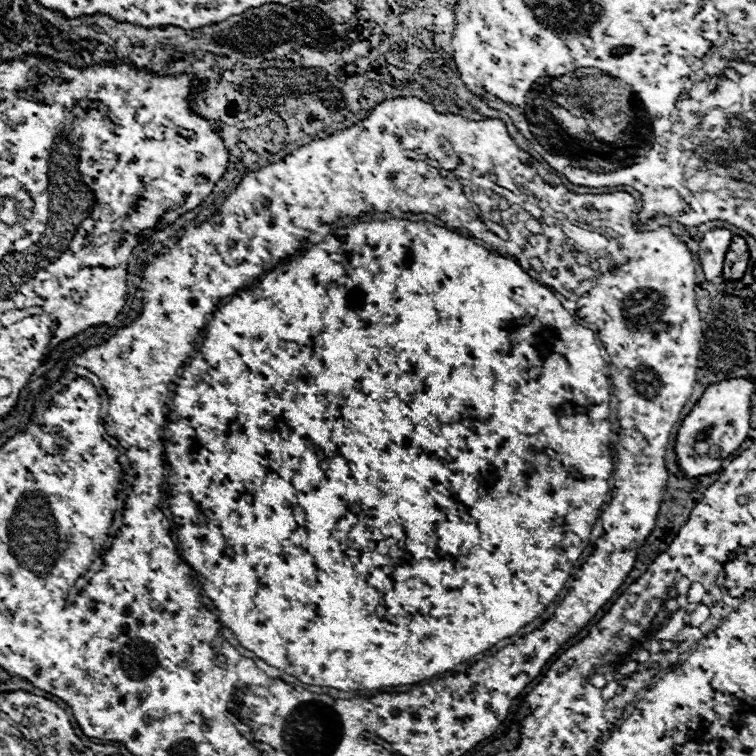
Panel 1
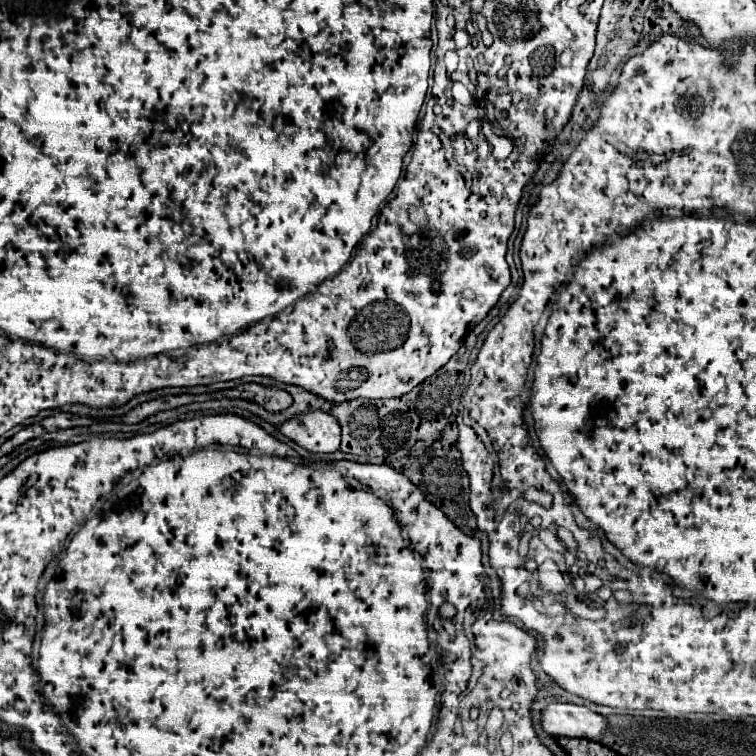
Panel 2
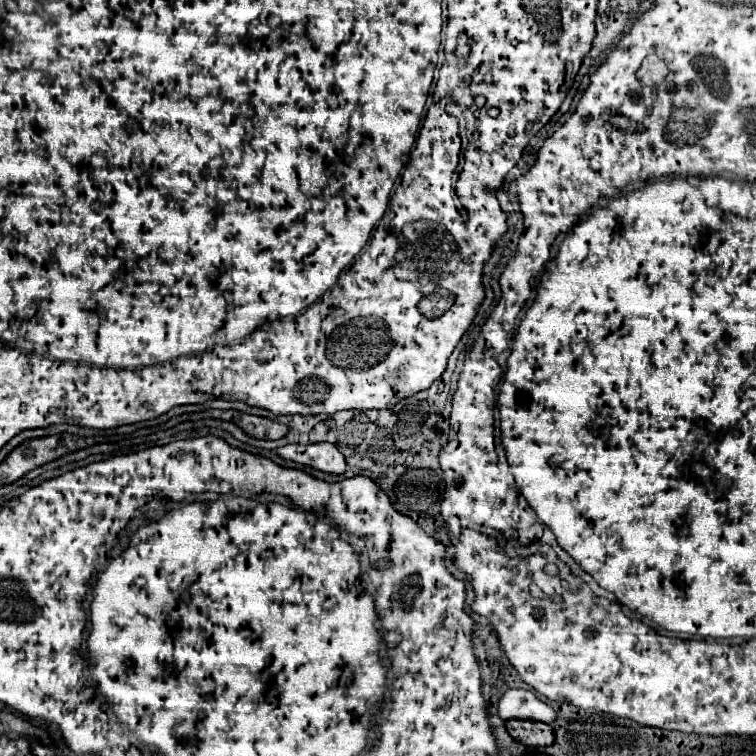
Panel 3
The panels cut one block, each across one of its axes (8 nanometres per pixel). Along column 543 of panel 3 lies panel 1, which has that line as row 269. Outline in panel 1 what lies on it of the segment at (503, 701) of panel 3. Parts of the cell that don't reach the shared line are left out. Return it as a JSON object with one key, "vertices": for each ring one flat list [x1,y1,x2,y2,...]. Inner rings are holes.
{"vertices":[[714,228,704,234,700,242,698,258,700,258,700,266,706,280,714,280,716,276,722,274,724,256,728,252,730,240,732,240,732,234,730,230,724,230,724,228]]}

